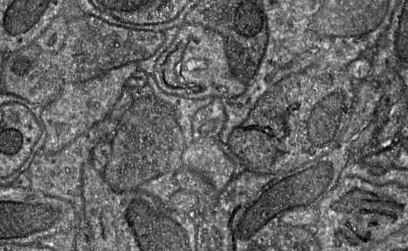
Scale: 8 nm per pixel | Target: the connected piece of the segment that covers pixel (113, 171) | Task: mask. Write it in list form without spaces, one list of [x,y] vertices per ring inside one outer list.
[[[154,96],[134,100],[118,122],[111,145],[112,153],[103,170],[103,177],[117,192],[137,189],[150,179],[183,168],[181,156],[185,143],[182,130],[171,108]]]

